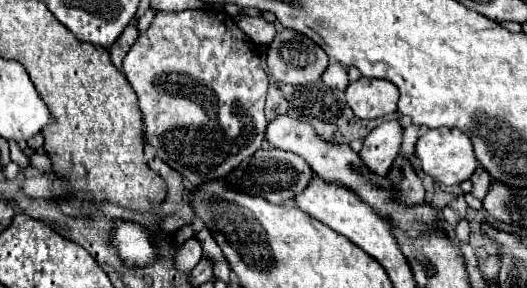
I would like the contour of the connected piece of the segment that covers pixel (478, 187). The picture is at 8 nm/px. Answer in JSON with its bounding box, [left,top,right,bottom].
[471,168,491,200]

